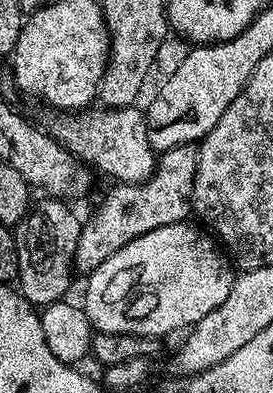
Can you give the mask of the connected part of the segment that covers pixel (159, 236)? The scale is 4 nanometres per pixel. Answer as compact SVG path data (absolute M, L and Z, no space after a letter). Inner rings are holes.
M193 221L172 223L135 237L135 241L123 245L123 249L119 249L107 261L103 261L98 269L90 272L86 278L88 281L81 308L96 332L161 339L172 331L184 332L193 324L203 321L211 309L219 309L227 293L231 293L234 278L234 264L212 234L206 233Z

